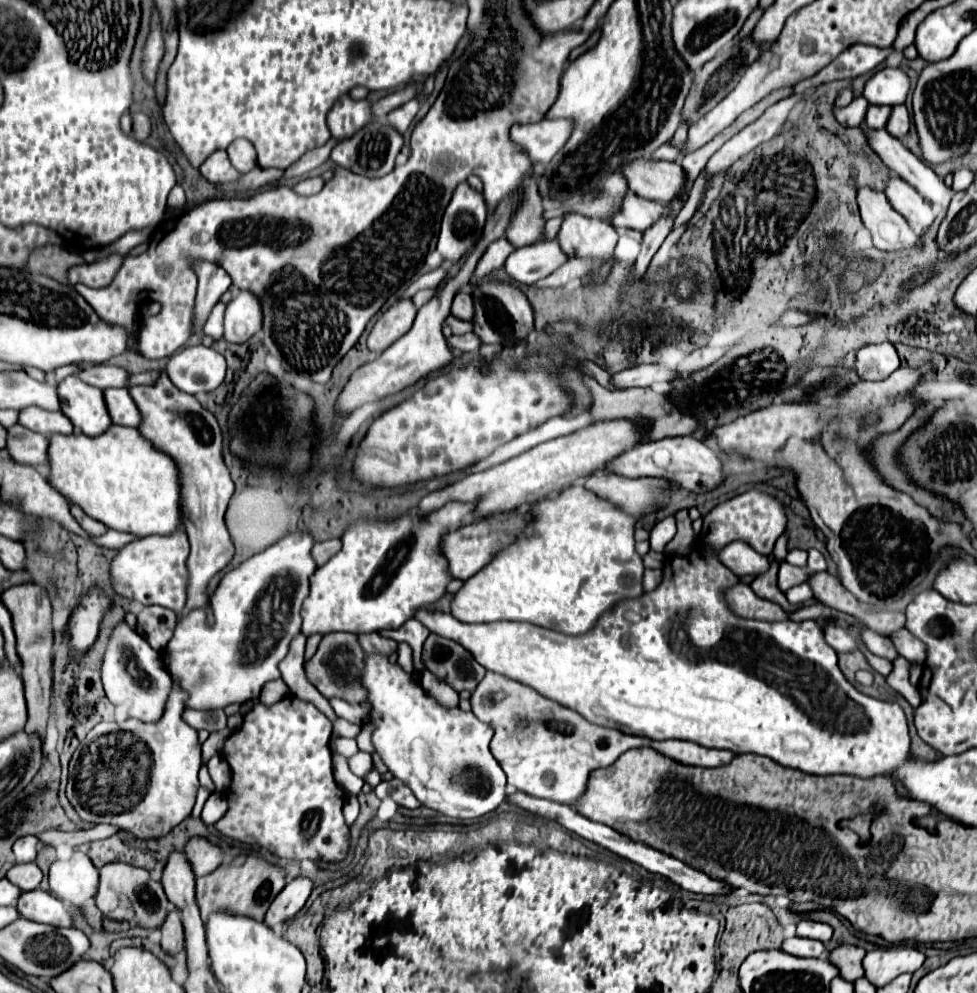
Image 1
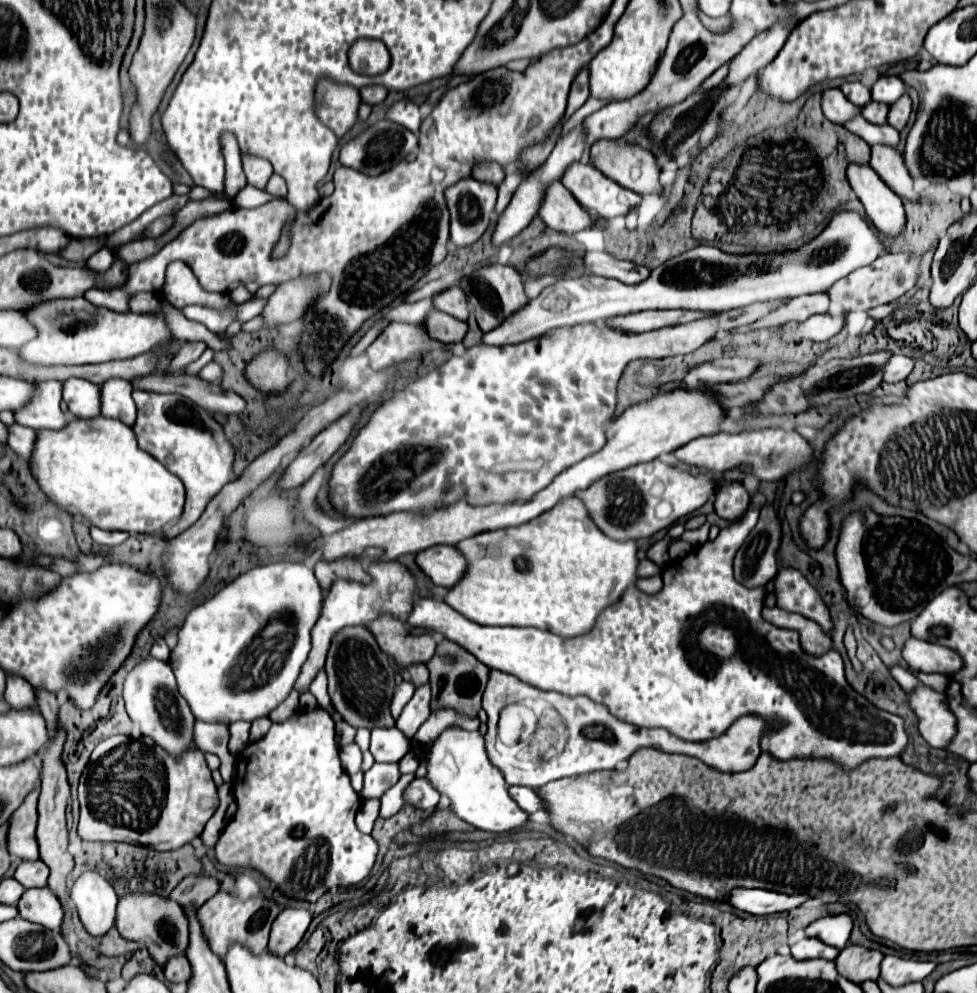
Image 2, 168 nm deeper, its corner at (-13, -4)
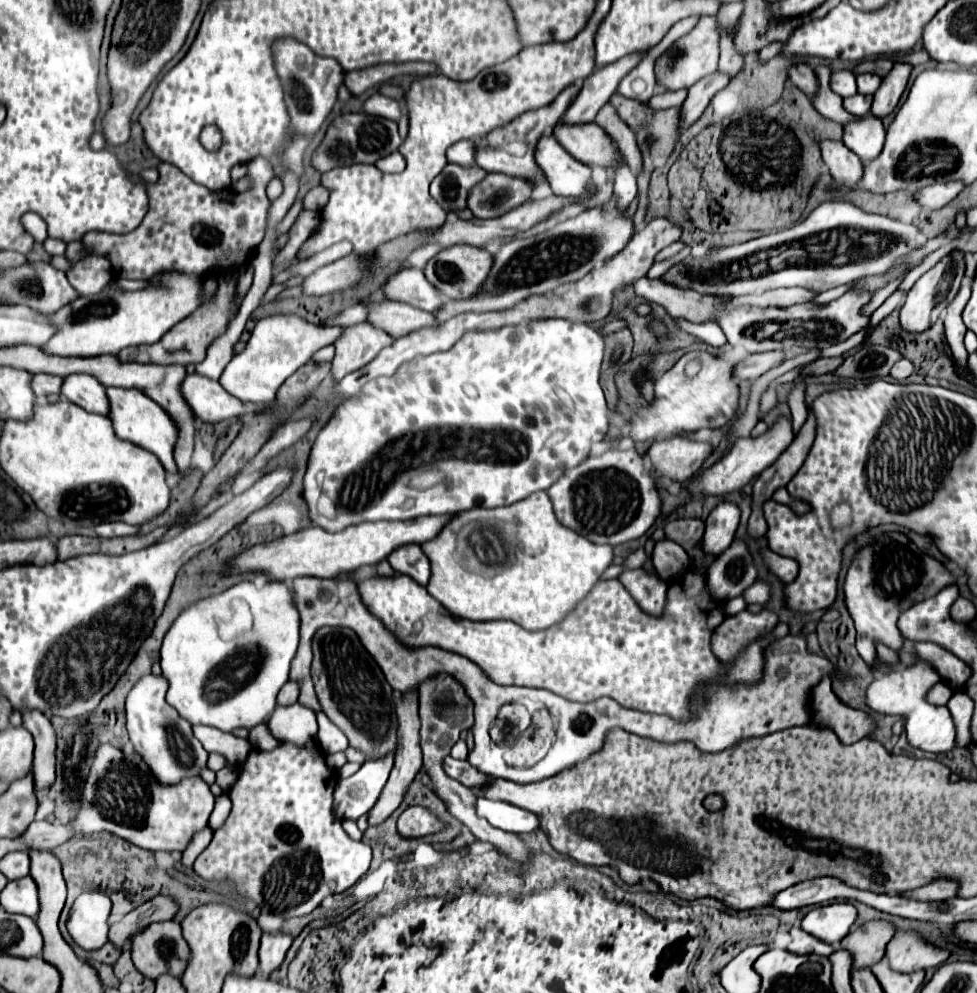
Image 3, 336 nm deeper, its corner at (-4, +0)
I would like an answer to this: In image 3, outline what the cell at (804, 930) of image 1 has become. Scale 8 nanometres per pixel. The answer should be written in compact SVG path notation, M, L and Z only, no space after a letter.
M835 902L811 910L801 920L801 928L823 942L837 946L849 934L855 918L857 918L857 910L853 904Z

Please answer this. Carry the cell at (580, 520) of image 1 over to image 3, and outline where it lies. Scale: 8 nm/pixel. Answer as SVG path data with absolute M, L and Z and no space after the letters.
M543 490L513 504L513 510L519 522L519 548L525 556L519 556L517 562L493 578L473 574L455 562L453 550L457 546L457 536L451 528L445 528L435 540L421 546L433 572L427 592L459 618L479 622L511 620L527 630L545 630L565 620L601 580L603 572L613 564L613 546L593 544L571 528L563 528Z

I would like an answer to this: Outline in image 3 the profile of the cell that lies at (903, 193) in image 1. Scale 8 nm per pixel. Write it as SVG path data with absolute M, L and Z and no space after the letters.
M865 116L863 120L847 124L843 142L861 160L877 158L885 144L885 130L883 130L881 120L873 116Z

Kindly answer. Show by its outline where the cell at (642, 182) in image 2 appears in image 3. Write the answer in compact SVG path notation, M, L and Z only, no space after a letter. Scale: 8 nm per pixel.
M595 122L579 126L557 124L555 138L575 160L583 164L595 164L601 168L615 170L623 160L621 150L613 144L609 134Z

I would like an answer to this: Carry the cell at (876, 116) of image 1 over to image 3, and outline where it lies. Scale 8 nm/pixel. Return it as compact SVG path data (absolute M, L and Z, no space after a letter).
M855 94L851 98L845 98L843 100L843 106L845 106L847 112L851 112L855 116L867 116L869 114L869 108L871 108L871 102L873 102L873 96Z

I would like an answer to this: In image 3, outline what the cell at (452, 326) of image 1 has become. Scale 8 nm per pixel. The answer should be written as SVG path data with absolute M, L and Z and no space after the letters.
M369 300L369 302L371 302L371 312L367 322L375 324L377 328L383 328L393 338L401 338L407 336L409 332L441 324L431 312L413 308L405 302L395 302L395 300L383 300L383 302Z

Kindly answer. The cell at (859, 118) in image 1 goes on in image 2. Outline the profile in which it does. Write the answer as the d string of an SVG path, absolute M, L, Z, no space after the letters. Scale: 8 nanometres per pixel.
M830 88L830 90L822 92L822 112L826 114L828 120L832 120L836 124L844 124L852 116L860 114L860 108L850 104L846 100L846 96L842 96L840 88Z

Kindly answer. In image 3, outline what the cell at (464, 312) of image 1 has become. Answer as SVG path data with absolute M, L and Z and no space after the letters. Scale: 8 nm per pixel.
M405 268L405 270L393 274L383 290L385 290L387 298L411 304L415 308L421 308L421 310L427 310L433 314L443 308L437 288L433 288L433 284L429 284L423 270L419 270L419 268Z

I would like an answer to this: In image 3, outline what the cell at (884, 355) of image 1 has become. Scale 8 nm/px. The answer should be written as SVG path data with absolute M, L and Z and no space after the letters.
M901 358L893 368L891 368L891 376L895 378L895 380L905 380L907 376L911 376L915 372L915 368L913 368L913 364L907 360L907 358Z

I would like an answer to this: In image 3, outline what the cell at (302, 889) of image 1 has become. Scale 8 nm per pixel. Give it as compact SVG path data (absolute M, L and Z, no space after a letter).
M263 932L261 936L261 948L259 948L259 972L263 976L269 976L273 970L279 968L283 962L293 938L287 932Z

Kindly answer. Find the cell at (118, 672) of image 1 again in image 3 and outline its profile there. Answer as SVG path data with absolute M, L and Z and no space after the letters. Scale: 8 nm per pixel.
M145 674L137 680L125 700L127 730L135 750L149 764L151 772L163 784L175 784L185 776L197 776L207 764L207 752L201 742L193 736L191 724L179 716L179 712L165 702L167 680L163 674Z

